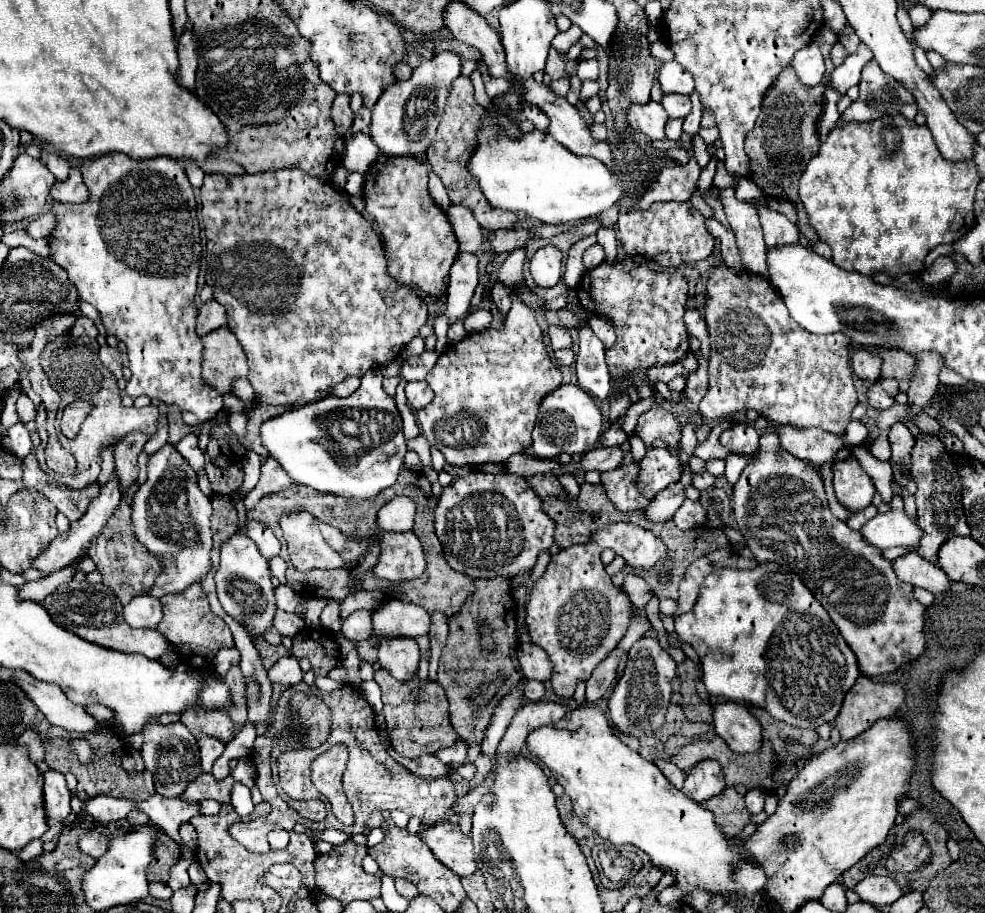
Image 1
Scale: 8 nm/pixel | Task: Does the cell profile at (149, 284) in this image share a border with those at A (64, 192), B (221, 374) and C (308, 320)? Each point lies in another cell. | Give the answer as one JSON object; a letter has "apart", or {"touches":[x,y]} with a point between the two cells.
{"A":{"touches":[76,203]},"B":{"touches":[201,360]},"C":{"touches":[198,208]}}

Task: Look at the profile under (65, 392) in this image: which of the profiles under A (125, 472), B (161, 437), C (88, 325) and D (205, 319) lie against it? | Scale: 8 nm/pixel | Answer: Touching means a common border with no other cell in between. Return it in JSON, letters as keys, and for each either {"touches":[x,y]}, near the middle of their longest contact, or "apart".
{"A":{"touches":[130,432]},"B":{"touches":[156,426]},"C":{"touches":[82,335]},"D":"apart"}

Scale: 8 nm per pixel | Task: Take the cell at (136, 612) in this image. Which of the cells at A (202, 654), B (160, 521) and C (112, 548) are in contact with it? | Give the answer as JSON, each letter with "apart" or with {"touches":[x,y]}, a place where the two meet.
{"A":{"touches":[162,614]},"B":{"touches":[153,596]},"C":{"touches":[133,597]}}

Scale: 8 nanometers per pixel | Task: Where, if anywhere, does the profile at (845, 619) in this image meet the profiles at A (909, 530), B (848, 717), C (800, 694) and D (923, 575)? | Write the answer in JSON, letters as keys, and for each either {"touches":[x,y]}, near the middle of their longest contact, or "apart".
{"A":{"touches":[867,541]},"B":{"touches":[867,676]},"C":{"touches":[821,606]},"D":{"touches":[898,578]}}

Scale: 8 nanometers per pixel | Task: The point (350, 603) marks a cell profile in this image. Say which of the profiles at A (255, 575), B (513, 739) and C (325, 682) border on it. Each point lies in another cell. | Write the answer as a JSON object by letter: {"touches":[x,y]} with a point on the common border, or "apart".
{"A":"apart","B":"apart","C":"apart"}

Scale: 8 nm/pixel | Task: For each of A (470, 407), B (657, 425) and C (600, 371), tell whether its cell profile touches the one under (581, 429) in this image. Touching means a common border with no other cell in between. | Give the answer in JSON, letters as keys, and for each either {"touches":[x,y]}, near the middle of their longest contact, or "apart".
{"A":{"touches":[538,412]},"B":"apart","C":{"touches":[588,393]}}

